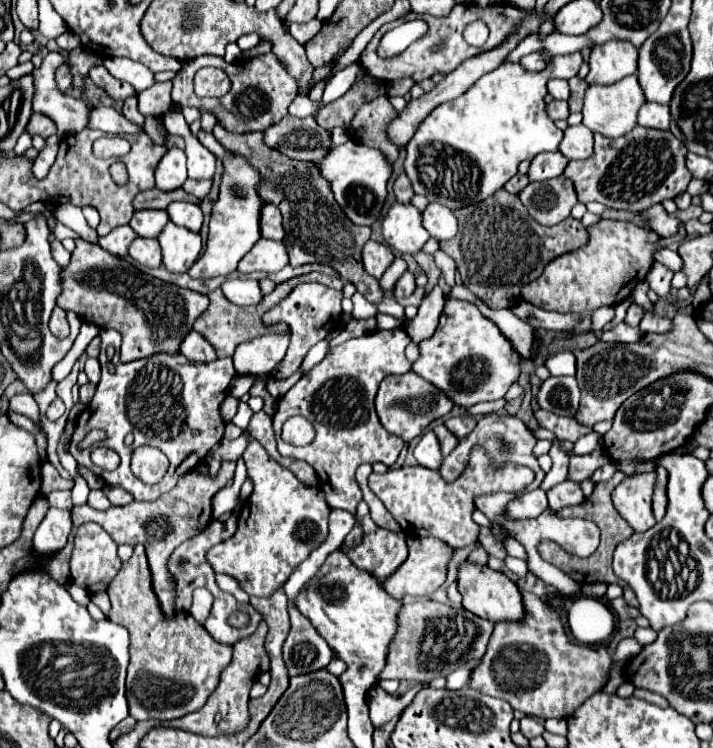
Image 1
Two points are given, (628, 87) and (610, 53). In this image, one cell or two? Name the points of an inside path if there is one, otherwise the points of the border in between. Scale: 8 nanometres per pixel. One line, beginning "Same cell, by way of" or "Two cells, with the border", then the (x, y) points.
Two cells, with the border (588, 85), (610, 86), (611, 84), (619, 83), (619, 80), (623, 80), (623, 78), (626, 78), (627, 76), (632, 76), (633, 74), (638, 75)

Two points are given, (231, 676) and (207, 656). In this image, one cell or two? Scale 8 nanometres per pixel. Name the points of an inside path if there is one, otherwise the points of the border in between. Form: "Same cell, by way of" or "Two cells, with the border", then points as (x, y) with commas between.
Two cells, with the border (190, 713), (203, 707), (207, 703), (207, 698), (219, 685), (221, 672), (229, 666), (232, 660), (232, 645)

